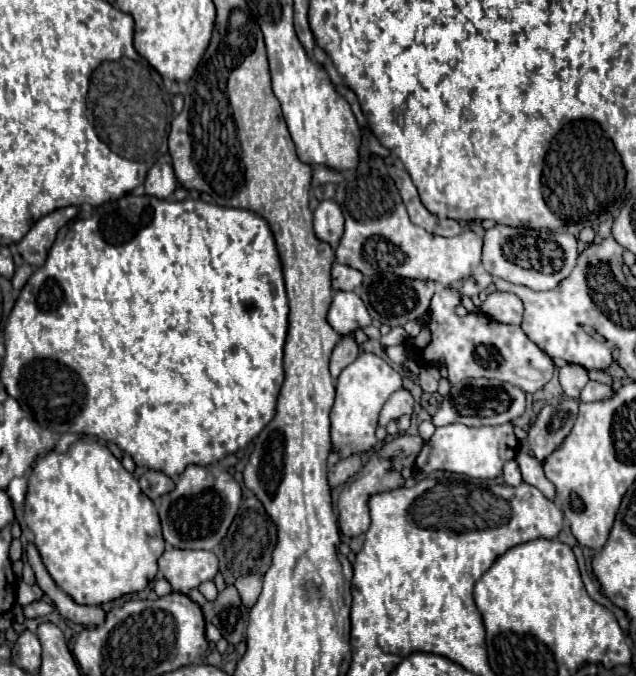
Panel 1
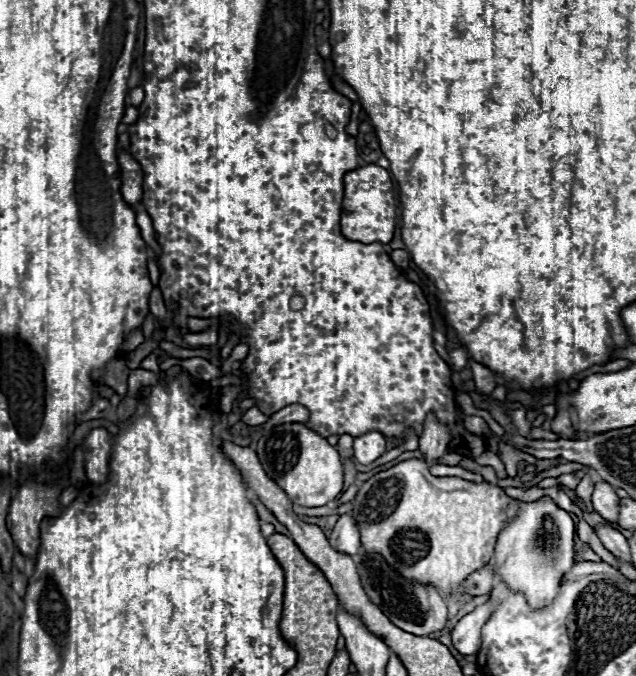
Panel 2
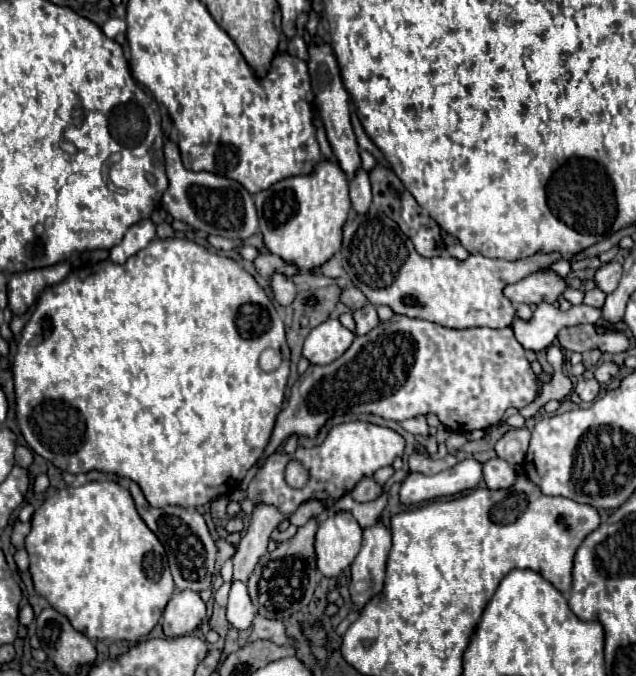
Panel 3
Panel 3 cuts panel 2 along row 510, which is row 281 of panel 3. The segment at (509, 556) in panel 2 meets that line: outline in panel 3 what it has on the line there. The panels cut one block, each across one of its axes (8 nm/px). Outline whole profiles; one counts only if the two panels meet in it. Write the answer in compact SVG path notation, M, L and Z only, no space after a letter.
M542 268L522 278L516 284L504 288L504 294L510 302L518 304L540 304L540 302L556 302L558 296L566 290L566 280L550 268Z

